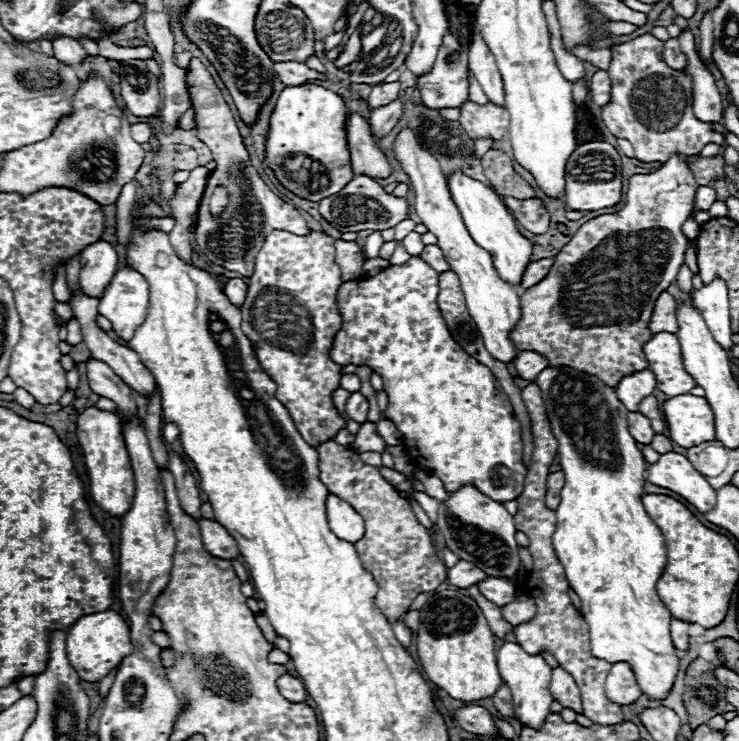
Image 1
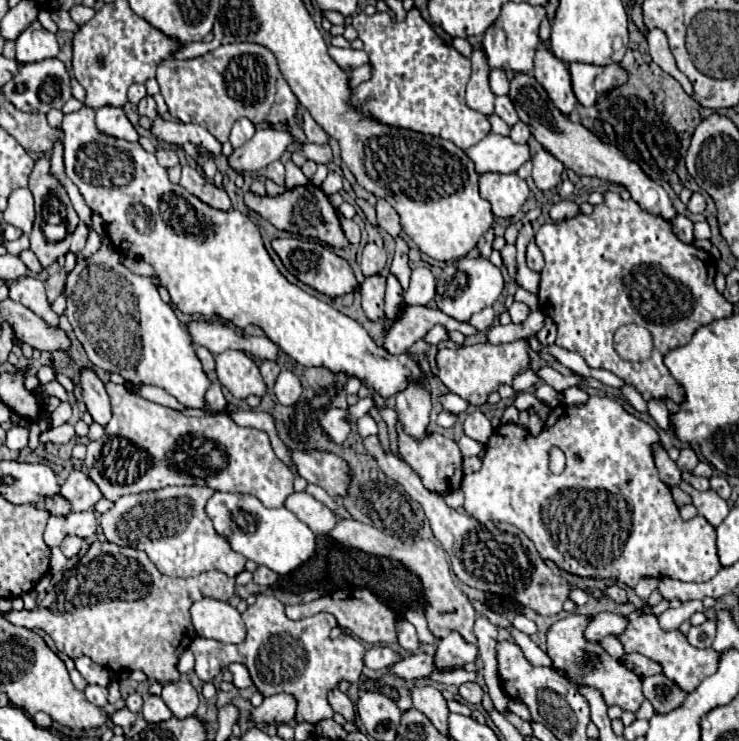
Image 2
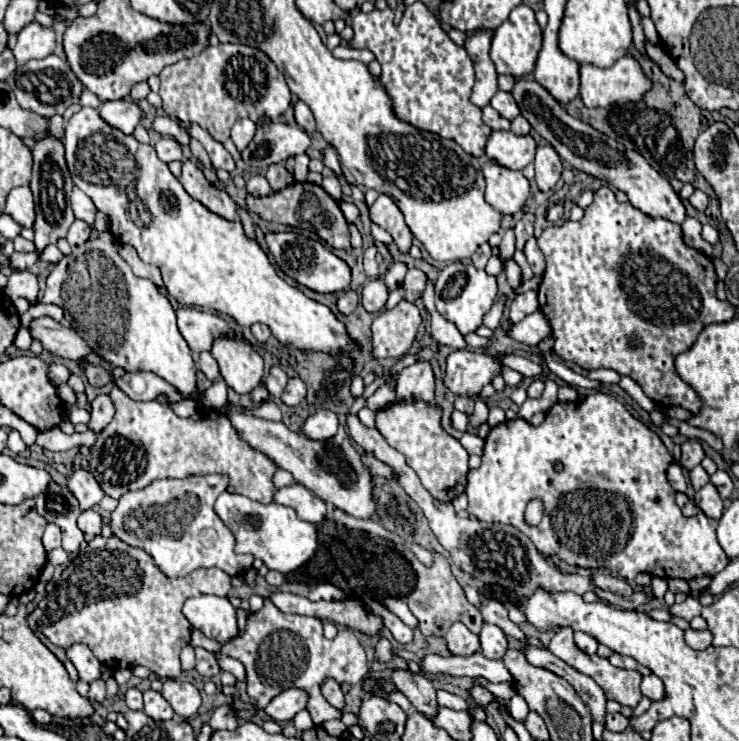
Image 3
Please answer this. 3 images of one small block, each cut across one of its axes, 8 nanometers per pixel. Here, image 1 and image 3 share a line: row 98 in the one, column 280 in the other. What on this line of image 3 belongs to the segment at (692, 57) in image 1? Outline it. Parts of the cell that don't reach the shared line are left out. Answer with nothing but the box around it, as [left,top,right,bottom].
[264,688,308,722]

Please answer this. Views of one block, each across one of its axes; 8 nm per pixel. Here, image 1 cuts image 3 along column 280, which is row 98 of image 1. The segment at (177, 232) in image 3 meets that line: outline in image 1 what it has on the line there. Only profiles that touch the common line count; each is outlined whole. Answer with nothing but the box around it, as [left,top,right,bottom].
[266,84,354,202]

